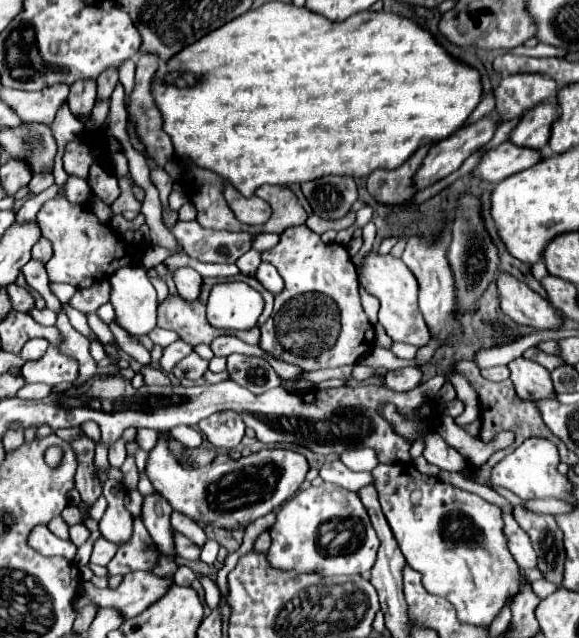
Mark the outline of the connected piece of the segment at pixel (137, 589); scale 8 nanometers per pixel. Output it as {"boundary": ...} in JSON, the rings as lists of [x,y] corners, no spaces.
{"boundary":[[[135,571],[125,575],[123,583],[117,589],[97,589],[91,581],[83,581],[81,591],[83,597],[95,601],[97,605],[117,607],[123,617],[133,617],[161,599],[171,585],[171,577],[159,577],[149,571]]]}

